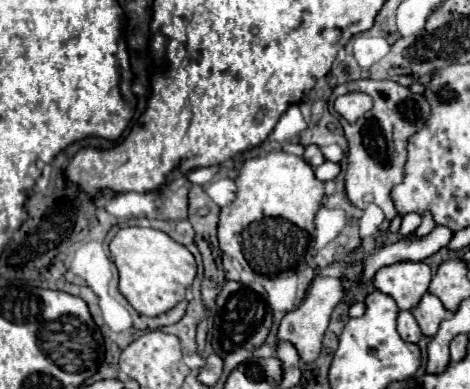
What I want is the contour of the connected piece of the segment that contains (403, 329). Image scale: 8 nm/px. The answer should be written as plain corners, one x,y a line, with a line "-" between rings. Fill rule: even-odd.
402,310
398,314
398,334
402,336
402,340
408,340
408,342
418,342
422,338
422,332
420,332
420,326
416,322
416,318
412,316
412,312
408,310

